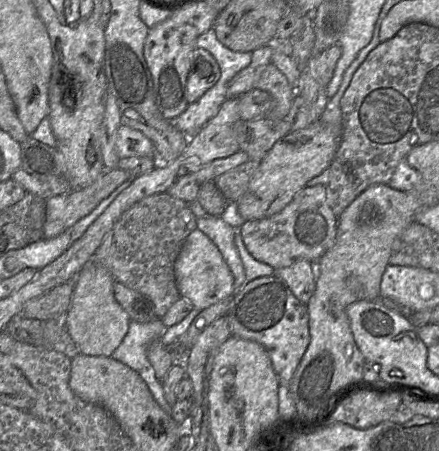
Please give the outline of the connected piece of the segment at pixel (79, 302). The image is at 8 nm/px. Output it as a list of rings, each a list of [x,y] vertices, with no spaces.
[[[90,259],[84,266],[66,312],[66,329],[80,353],[111,357],[129,330],[131,319],[114,297],[116,280],[112,273]]]

